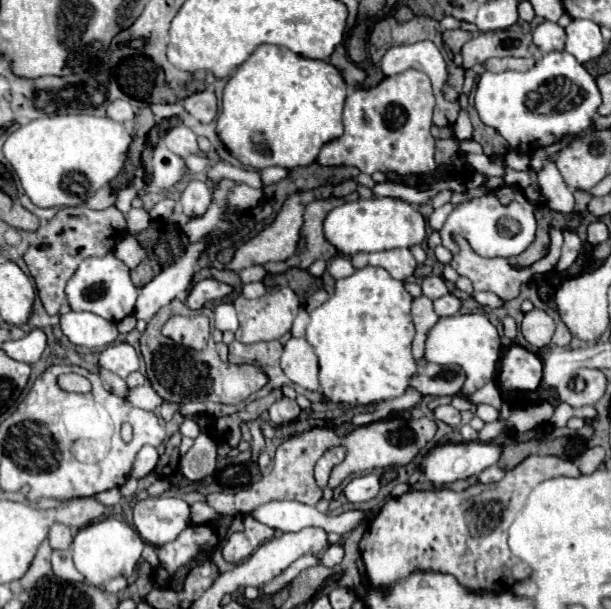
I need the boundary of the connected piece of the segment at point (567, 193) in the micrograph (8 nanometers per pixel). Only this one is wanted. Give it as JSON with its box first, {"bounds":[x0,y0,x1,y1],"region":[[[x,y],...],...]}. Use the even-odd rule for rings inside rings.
{"bounds":[538,164,574,212],"region":[[[546,164],[544,170],[538,174],[538,182],[540,182],[542,192],[546,196],[546,204],[556,212],[572,212],[574,194],[564,184],[562,176],[556,176],[556,174],[558,174],[558,170],[552,168],[550,164]],[[552,178],[558,178],[558,180],[552,180]]]}

